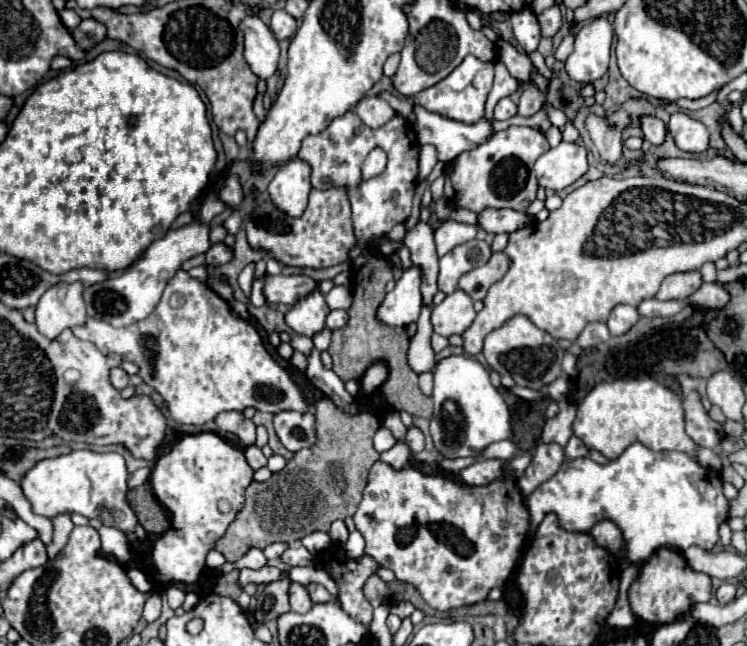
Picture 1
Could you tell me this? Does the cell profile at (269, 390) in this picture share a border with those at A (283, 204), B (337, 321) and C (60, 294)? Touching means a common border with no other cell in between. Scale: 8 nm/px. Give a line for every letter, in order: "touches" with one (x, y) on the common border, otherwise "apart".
A: apart
B: apart
C: touches (80, 325)

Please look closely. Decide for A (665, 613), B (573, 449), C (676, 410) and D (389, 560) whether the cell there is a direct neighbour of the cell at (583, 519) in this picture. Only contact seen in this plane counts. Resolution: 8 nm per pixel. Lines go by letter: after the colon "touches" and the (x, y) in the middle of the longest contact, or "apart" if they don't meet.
A: touches (661, 547)
B: touches (577, 457)
C: touches (654, 450)
D: touches (527, 513)

